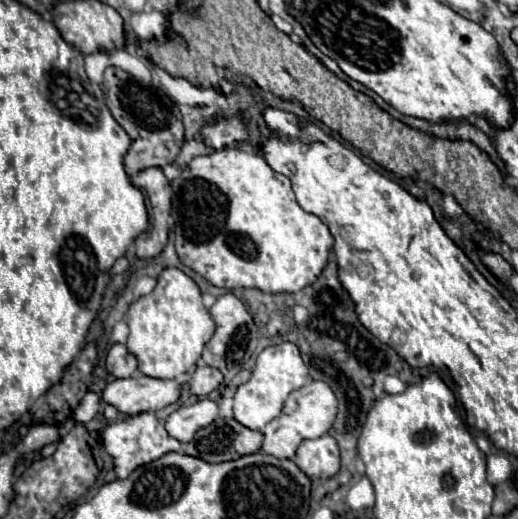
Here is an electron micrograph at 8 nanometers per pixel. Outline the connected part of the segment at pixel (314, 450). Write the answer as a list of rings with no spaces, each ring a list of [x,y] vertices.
[[[322,435],[318,439],[304,439],[296,451],[294,463],[308,477],[330,479],[340,469],[338,445],[330,435]]]

